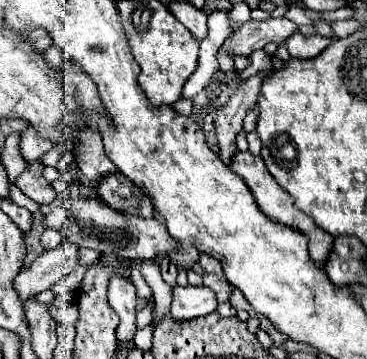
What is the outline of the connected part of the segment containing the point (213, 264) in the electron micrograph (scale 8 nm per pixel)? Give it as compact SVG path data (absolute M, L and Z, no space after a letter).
M200 255L200 265L202 265L202 269L206 271L206 273L216 273L216 275L222 275L222 265L220 265L220 261L218 259L214 259L214 257L208 257L208 255Z

